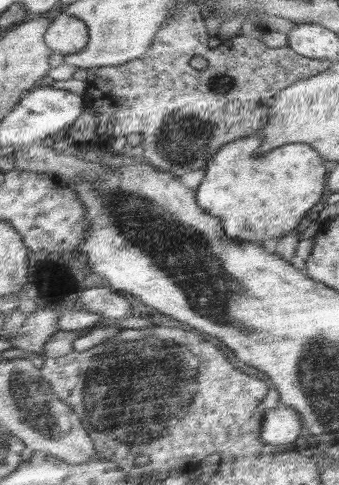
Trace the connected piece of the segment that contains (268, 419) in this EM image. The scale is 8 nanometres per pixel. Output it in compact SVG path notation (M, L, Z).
M279 403L264 414L261 424L261 443L279 449L293 444L301 433L301 416L295 409Z

